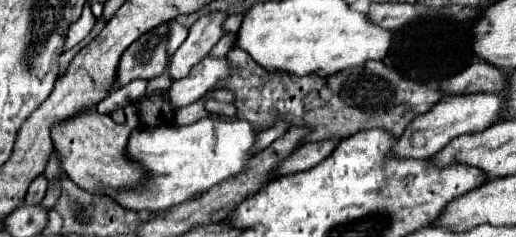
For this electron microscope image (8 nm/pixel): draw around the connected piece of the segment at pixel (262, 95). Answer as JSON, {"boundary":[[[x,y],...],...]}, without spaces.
{"boundary":[[[242,49],[228,51],[230,73],[214,89],[230,89],[234,93],[236,117],[252,125],[256,133],[268,129],[278,119],[284,119],[292,127],[308,127],[306,141],[344,139],[362,129],[384,129],[394,137],[400,137],[404,127],[416,117],[432,109],[440,101],[438,89],[428,89],[412,79],[404,79],[392,67],[382,61],[368,61],[362,67],[352,67],[328,77],[308,75],[292,77],[280,73],[266,73],[254,59]]]}

